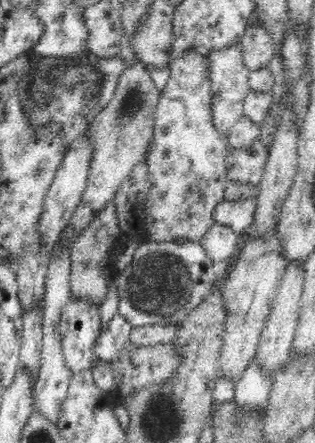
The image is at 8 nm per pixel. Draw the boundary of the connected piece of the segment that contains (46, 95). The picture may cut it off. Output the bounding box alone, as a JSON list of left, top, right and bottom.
[18,50,127,148]

